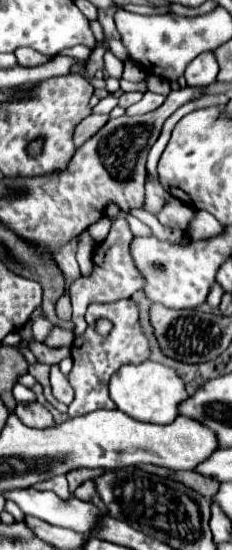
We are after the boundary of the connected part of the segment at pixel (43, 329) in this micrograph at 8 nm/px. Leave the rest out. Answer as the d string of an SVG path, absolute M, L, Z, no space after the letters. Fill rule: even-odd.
M38 307L31 315L33 336L44 342L54 325L43 317L42 307Z

